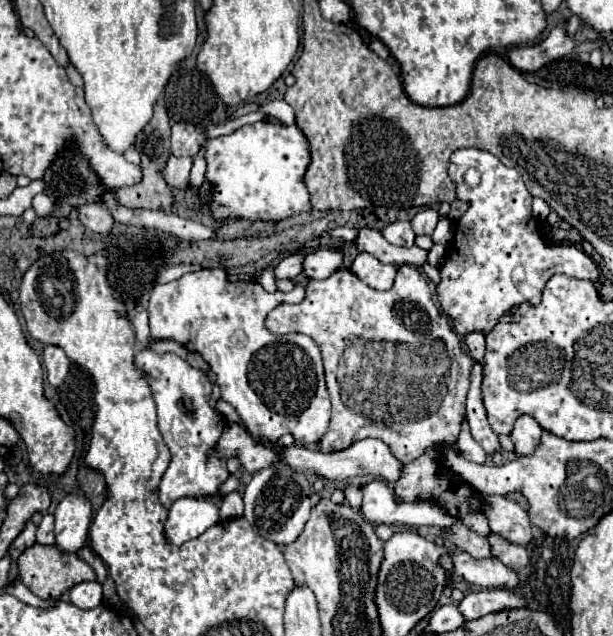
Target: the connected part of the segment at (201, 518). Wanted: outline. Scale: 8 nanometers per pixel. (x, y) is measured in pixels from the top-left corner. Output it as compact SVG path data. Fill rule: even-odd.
M179 498L169 508L165 536L171 544L183 544L201 536L219 522L219 506L211 498Z

